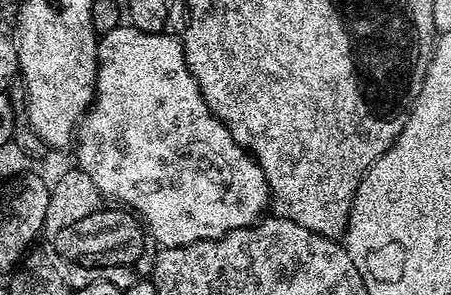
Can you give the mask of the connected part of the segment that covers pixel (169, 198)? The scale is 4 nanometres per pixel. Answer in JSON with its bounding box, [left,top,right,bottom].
[74,23,269,249]

